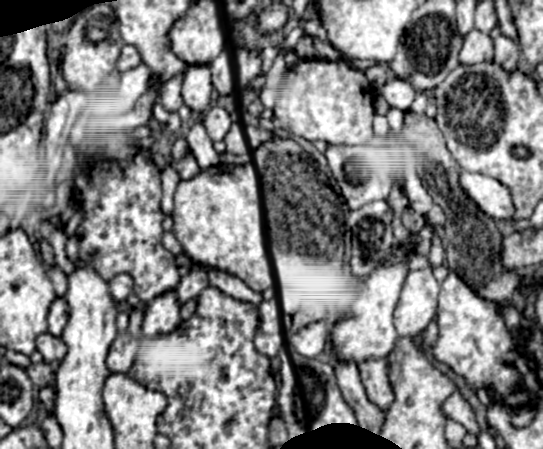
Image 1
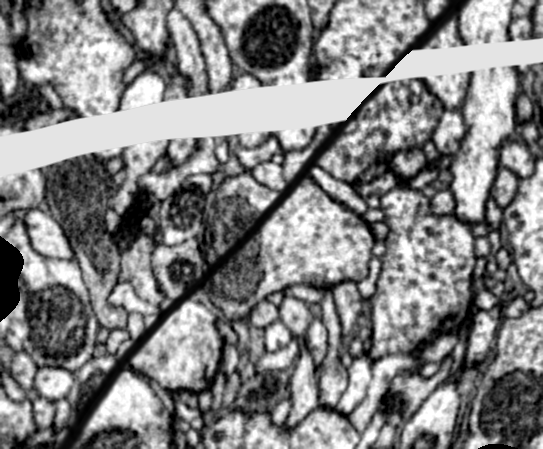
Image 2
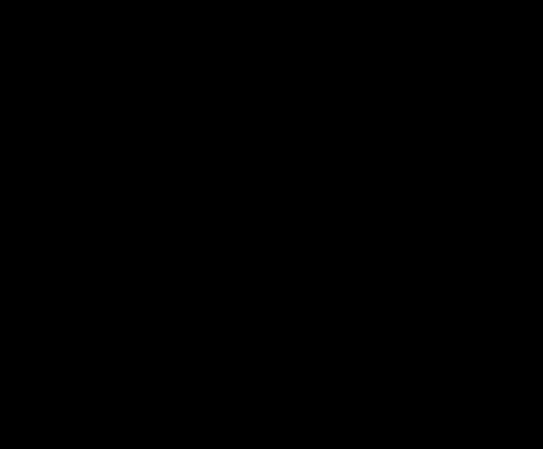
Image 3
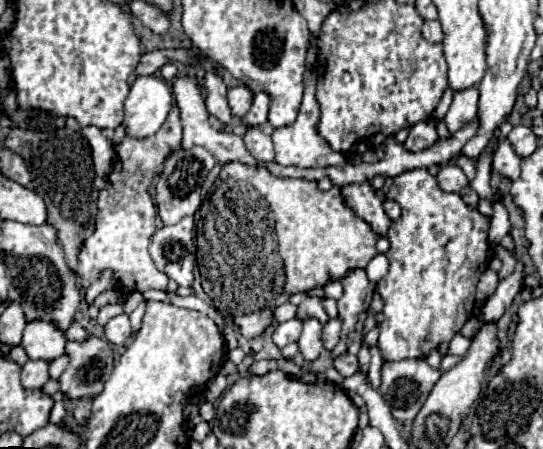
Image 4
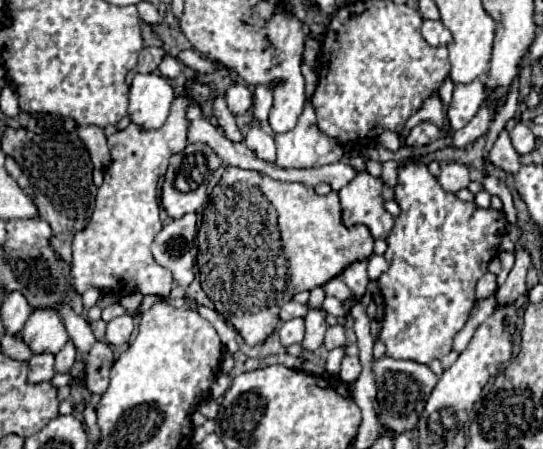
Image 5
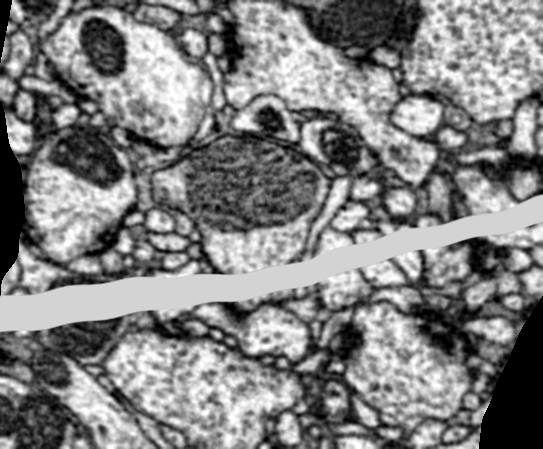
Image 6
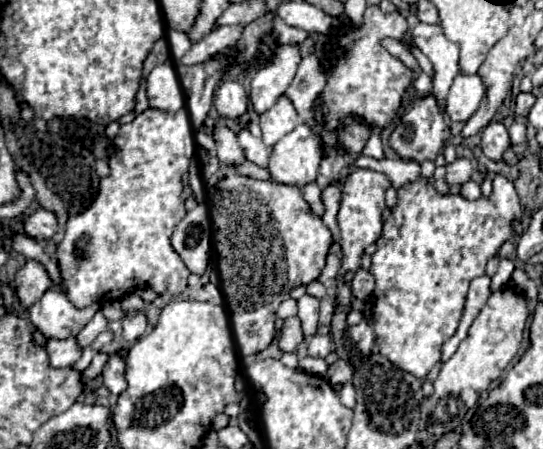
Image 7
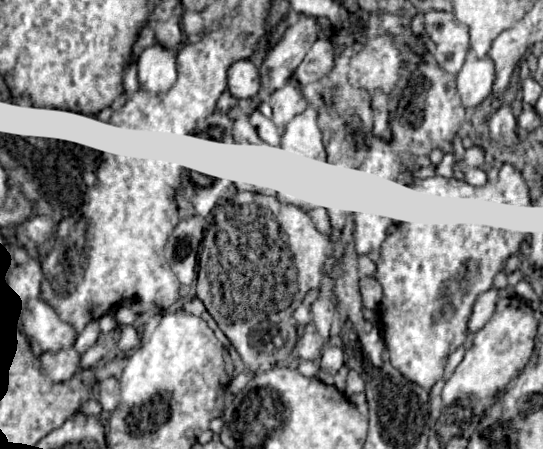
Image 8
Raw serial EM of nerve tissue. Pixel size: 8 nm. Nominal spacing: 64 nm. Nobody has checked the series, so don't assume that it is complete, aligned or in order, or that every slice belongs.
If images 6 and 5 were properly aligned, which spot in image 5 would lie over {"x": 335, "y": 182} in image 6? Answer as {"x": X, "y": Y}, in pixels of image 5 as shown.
{"x": 232, "y": 165}

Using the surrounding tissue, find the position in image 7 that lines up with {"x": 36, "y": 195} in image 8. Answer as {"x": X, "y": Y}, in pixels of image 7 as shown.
{"x": 44, "y": 186}

